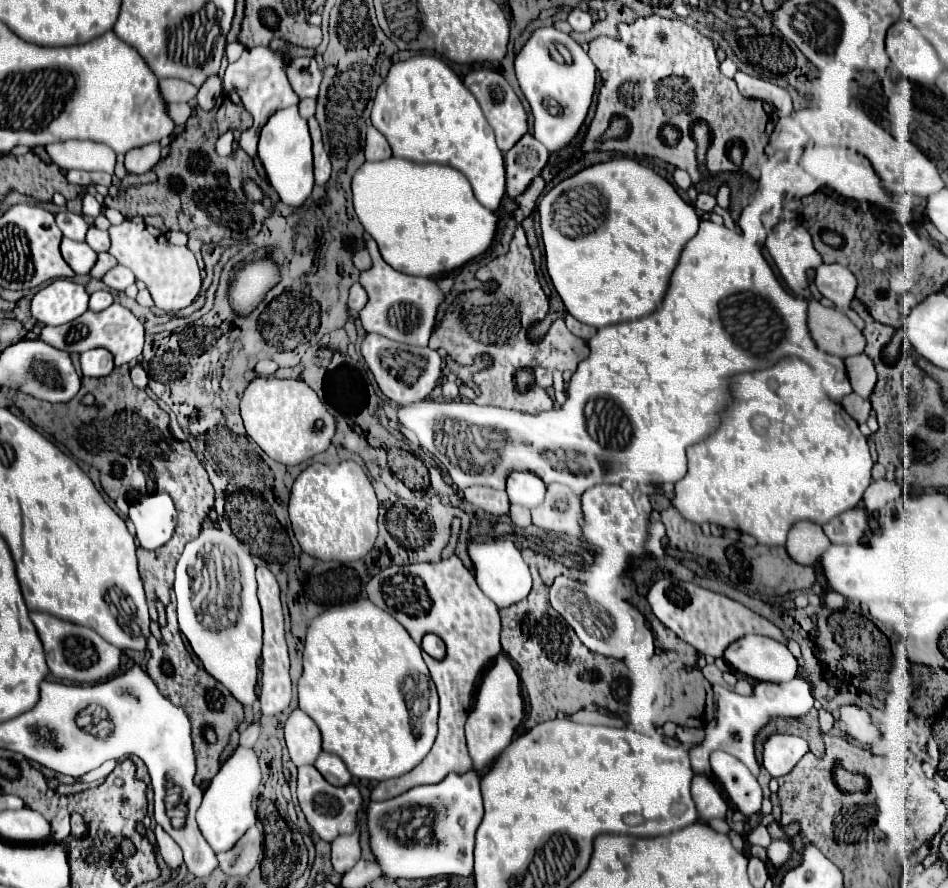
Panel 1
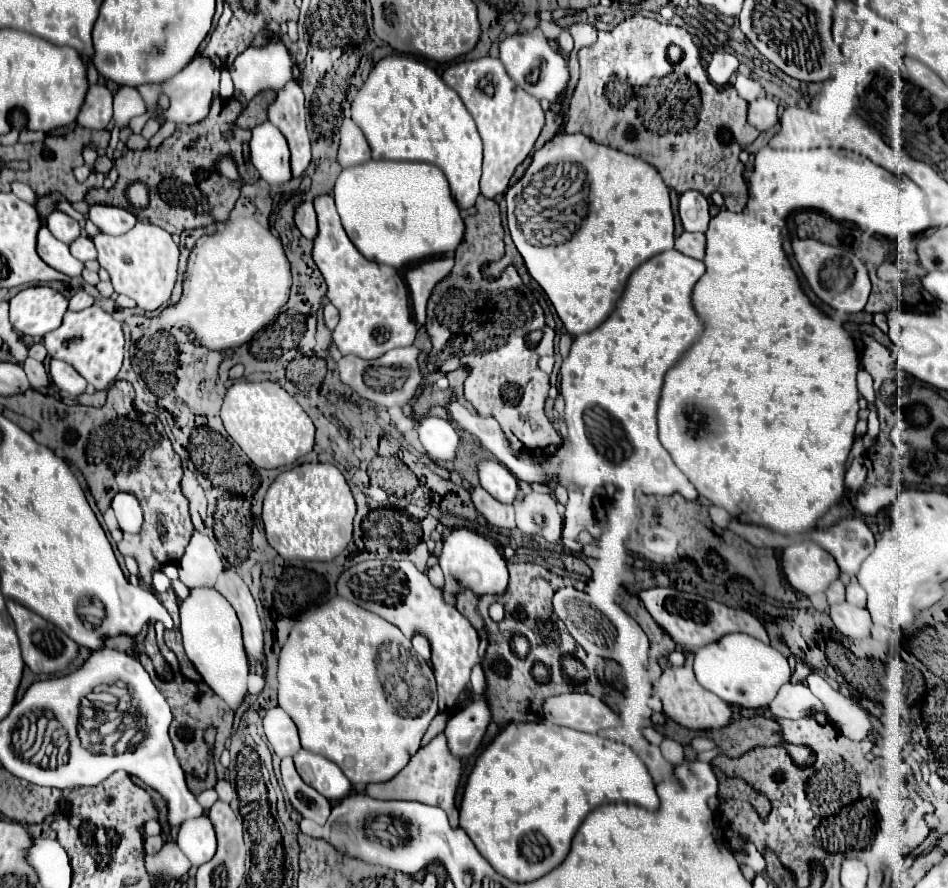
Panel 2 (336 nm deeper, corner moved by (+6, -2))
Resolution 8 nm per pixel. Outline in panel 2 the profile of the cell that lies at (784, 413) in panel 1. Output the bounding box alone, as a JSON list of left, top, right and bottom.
[657,210,859,536]

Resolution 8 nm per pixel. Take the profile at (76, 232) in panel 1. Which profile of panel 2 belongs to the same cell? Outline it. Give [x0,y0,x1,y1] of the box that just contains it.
[47,210,79,244]

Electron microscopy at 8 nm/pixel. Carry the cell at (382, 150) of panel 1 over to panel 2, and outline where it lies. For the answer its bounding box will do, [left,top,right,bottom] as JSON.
[339,114,371,168]

